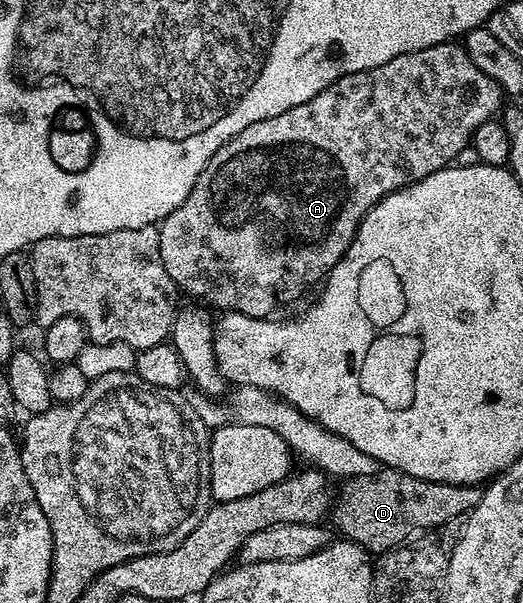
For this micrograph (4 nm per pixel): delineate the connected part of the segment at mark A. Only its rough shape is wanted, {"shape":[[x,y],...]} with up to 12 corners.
{"shape":[[448,40],[237,132],[158,223],[270,319],[505,102]]}

